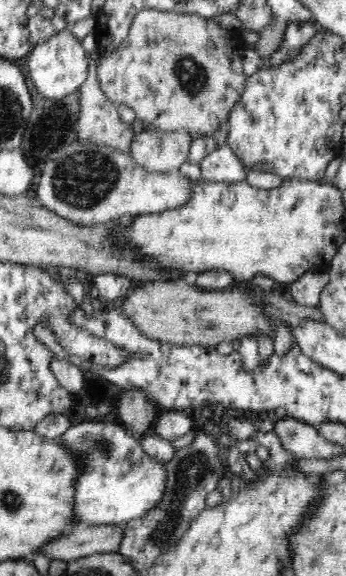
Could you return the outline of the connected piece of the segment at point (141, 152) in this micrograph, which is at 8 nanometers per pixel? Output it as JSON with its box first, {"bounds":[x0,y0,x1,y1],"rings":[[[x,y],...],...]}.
{"bounds":[129,131,191,173],"rings":[[[143,131],[129,142],[130,162],[149,172],[171,173],[187,162],[191,135],[187,132]]]}

